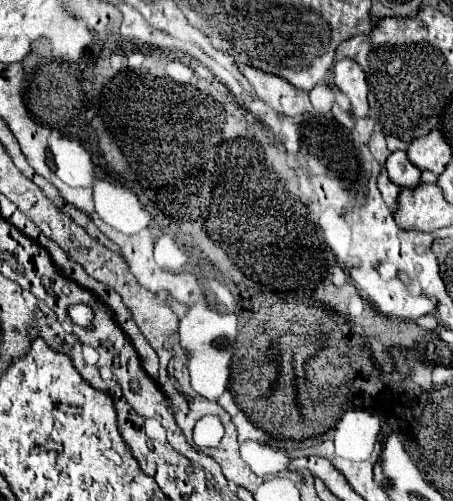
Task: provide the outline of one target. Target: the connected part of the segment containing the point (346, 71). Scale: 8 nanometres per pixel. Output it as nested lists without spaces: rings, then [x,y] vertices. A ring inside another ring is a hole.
[[[340,59],[334,67],[334,83],[350,99],[352,113],[356,117],[368,117],[368,83],[362,67],[352,59]]]

